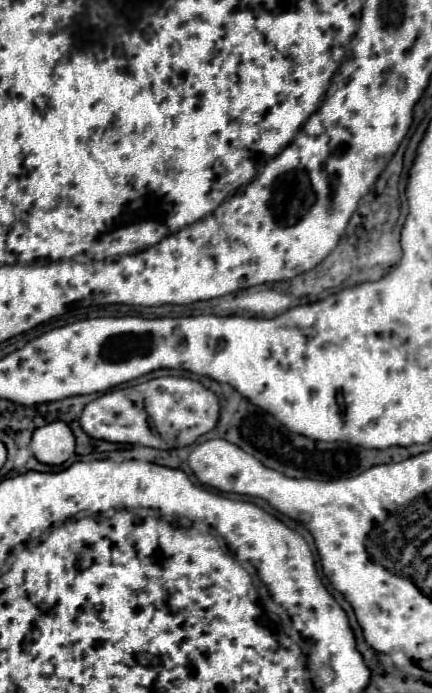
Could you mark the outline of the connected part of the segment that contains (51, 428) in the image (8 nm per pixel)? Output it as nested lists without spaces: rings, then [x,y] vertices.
[[[58,420],[38,428],[28,448],[40,464],[60,466],[74,454],[74,436],[70,428]]]

